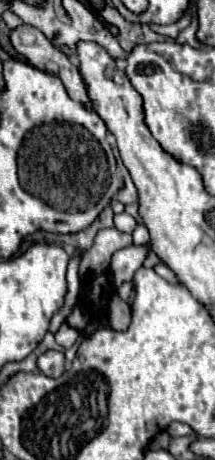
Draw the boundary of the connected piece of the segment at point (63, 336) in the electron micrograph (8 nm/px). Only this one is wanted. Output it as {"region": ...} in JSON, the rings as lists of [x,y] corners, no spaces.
{"region":[[[62,322],[62,326],[58,328],[56,332],[56,342],[62,346],[62,348],[70,348],[76,340],[78,340],[78,330],[72,328],[68,322]]]}

